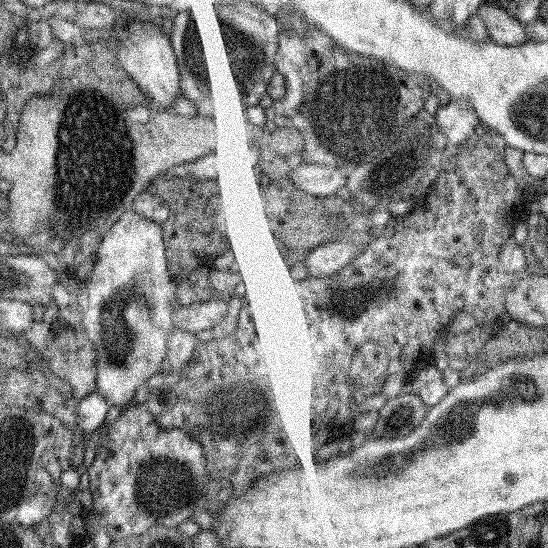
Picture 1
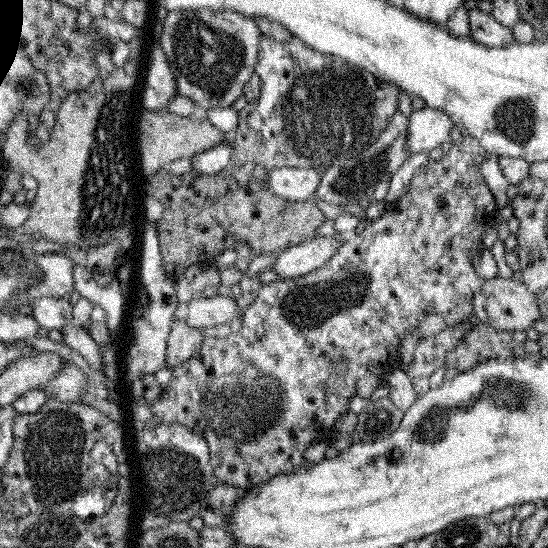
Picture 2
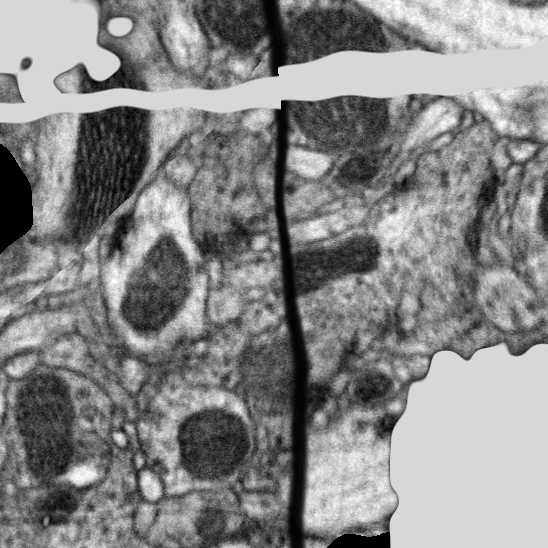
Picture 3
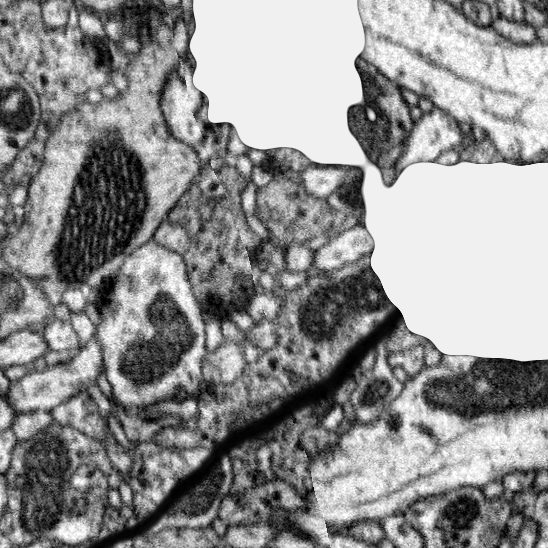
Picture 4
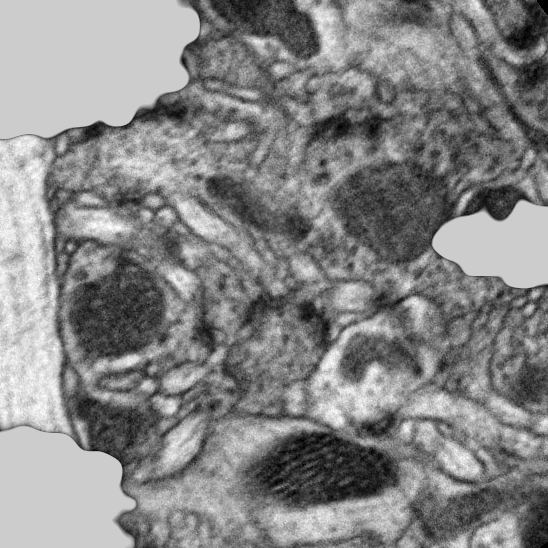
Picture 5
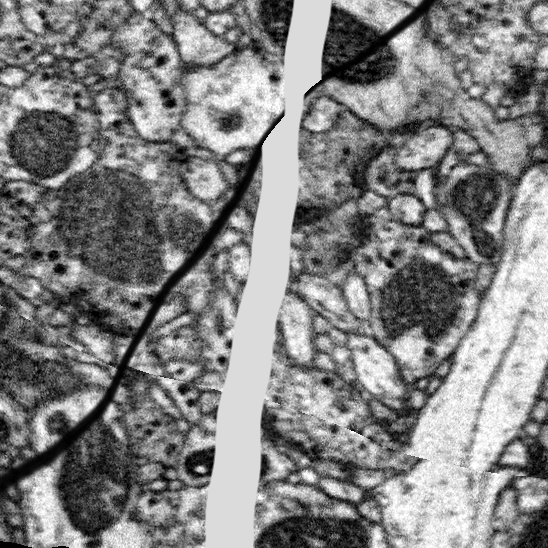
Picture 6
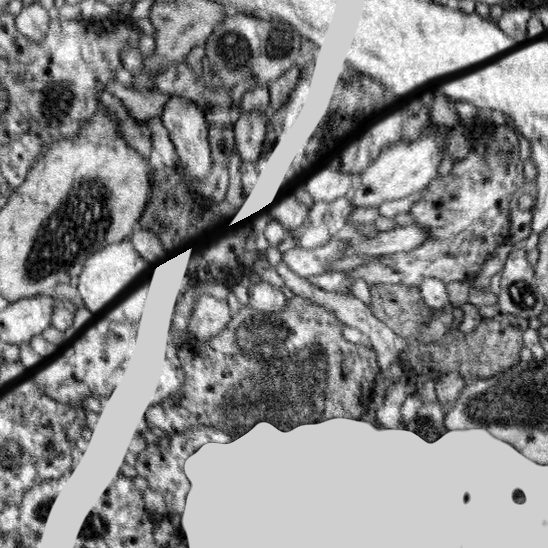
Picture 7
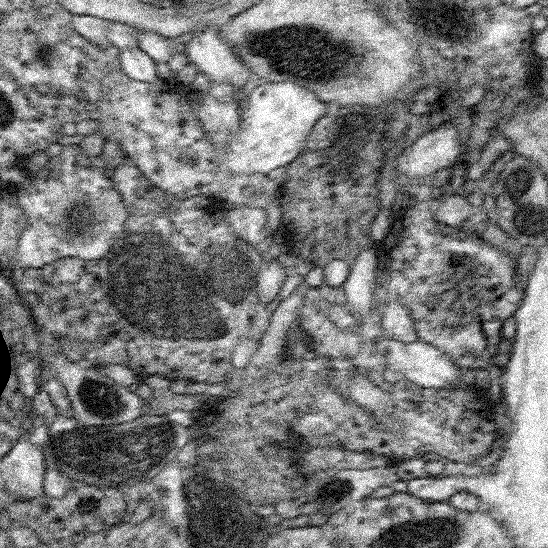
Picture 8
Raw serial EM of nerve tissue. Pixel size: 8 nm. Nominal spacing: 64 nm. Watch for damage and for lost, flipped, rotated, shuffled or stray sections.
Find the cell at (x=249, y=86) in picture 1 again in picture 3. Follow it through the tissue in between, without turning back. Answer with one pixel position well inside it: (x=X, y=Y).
(x=245, y=8)

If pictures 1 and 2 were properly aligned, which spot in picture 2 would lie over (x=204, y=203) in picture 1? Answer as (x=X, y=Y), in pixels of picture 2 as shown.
(x=203, y=199)

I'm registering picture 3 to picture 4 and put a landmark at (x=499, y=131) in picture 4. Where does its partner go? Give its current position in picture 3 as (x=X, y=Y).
(x=500, y=114)

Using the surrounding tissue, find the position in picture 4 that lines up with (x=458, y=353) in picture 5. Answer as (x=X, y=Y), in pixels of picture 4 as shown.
(x=116, y=416)

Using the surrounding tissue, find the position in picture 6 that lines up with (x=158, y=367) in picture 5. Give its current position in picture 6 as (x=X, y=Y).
(x=414, y=230)

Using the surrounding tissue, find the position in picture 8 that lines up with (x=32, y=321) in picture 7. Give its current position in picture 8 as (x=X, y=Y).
(x=211, y=60)

